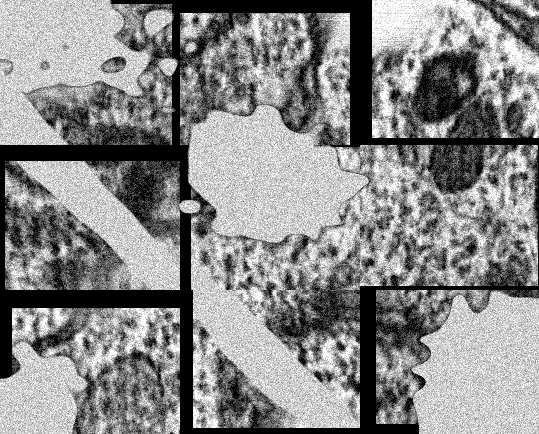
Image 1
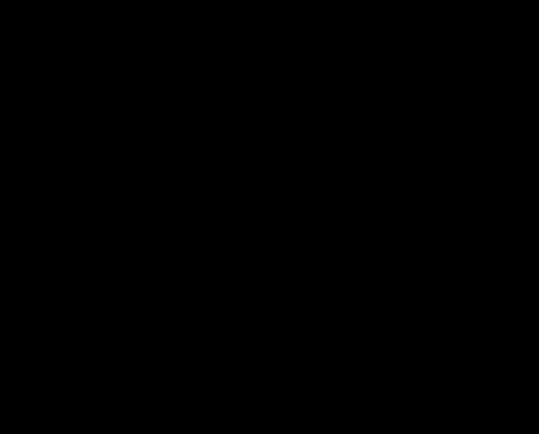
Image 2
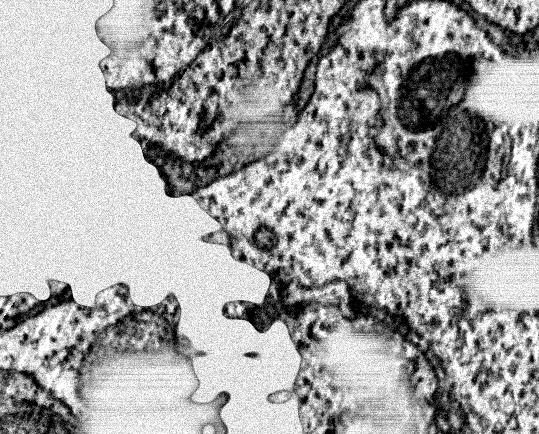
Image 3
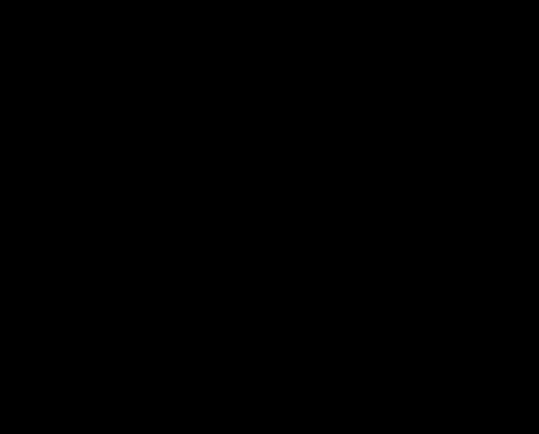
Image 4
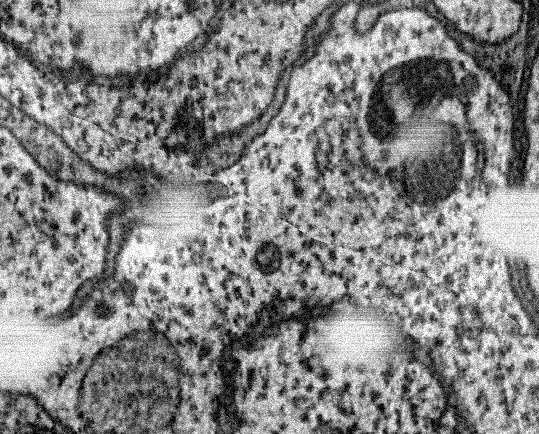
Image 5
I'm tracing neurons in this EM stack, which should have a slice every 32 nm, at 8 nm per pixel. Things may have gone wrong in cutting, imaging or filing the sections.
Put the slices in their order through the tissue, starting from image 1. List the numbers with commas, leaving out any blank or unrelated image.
1, 3, 5

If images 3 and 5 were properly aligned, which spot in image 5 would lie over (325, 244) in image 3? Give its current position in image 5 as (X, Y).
(329, 264)

